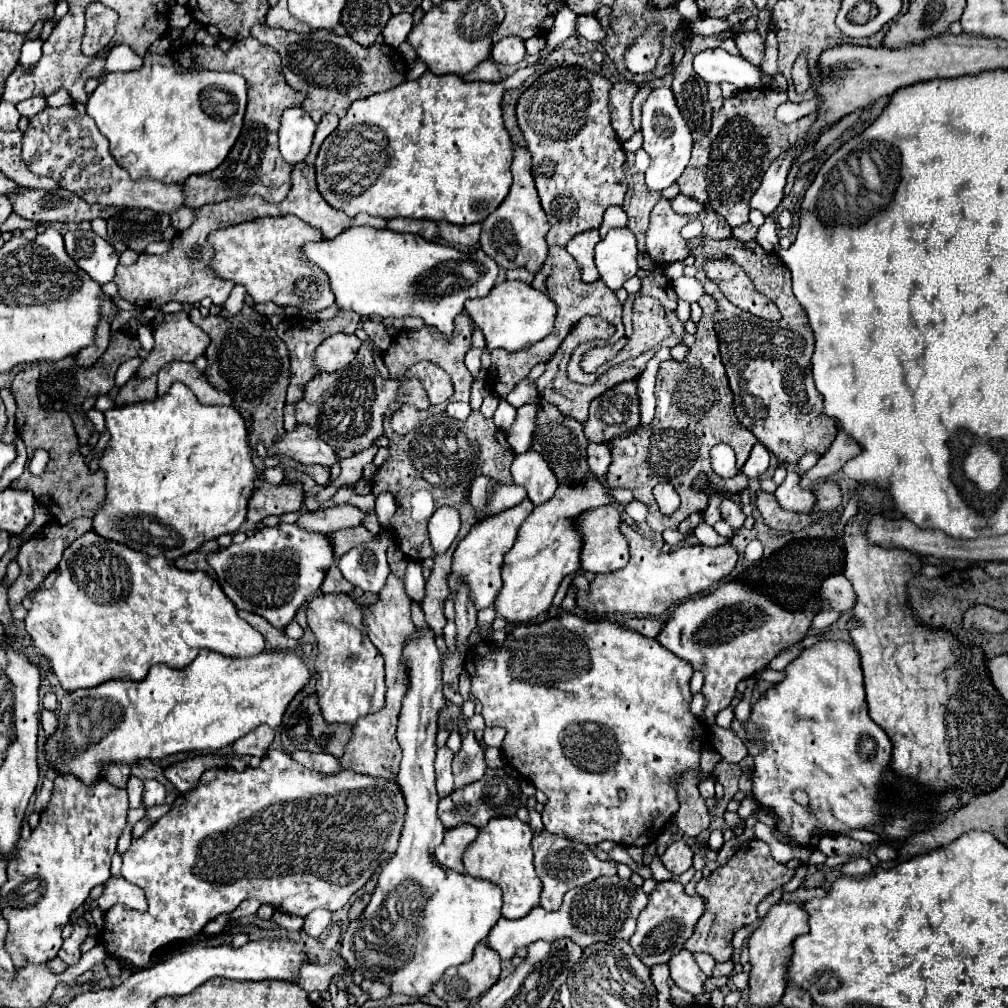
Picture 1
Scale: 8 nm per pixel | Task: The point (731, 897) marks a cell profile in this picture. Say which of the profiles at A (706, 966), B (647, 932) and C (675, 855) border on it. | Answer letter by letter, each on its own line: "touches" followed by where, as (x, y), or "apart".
A: touches (707, 953)
B: touches (694, 927)
C: apart

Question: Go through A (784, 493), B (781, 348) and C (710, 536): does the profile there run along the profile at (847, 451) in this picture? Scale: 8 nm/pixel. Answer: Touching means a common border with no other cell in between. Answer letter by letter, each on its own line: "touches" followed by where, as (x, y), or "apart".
A: touches (803, 486)
B: touches (832, 441)
C: apart

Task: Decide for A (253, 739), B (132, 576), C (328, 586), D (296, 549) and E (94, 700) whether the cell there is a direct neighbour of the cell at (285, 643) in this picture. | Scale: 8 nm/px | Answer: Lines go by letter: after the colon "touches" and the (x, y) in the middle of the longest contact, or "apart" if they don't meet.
A: apart
B: touches (253, 627)
C: apart
D: touches (262, 617)
E: touches (282, 649)

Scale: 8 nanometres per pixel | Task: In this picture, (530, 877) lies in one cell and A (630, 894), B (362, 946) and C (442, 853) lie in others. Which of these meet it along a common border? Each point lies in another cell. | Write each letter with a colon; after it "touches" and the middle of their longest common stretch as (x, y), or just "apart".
A: touches (520, 917)
B: touches (493, 883)
C: touches (467, 848)

